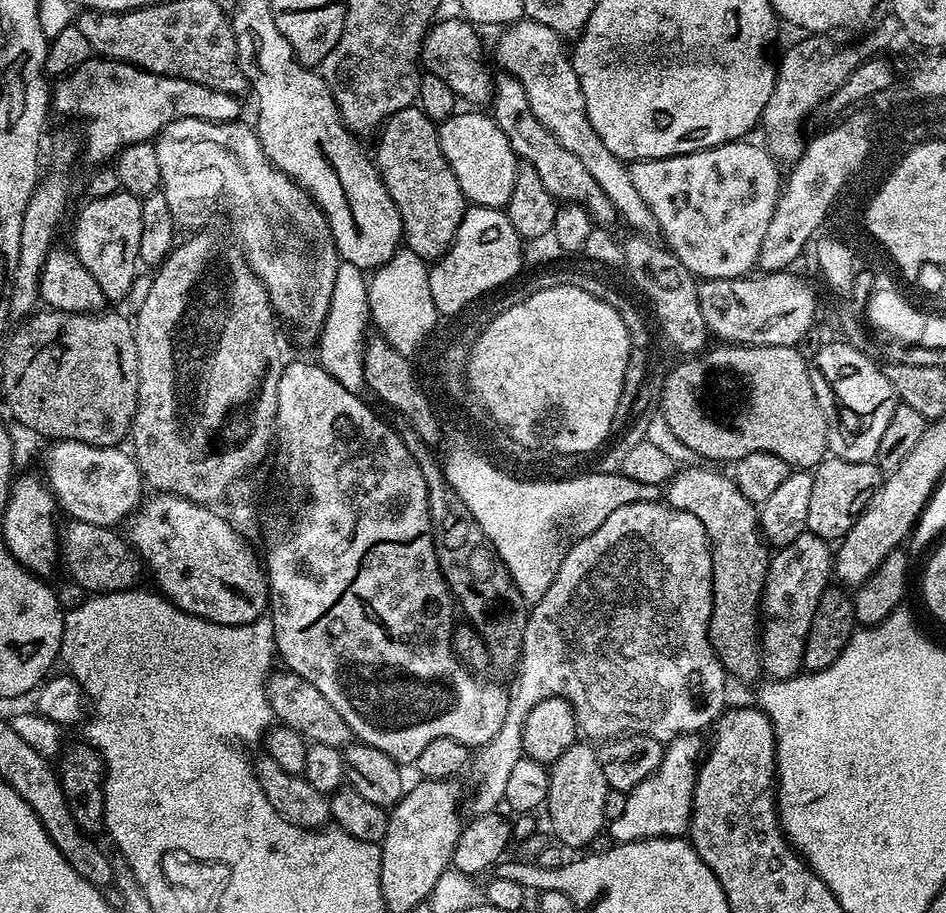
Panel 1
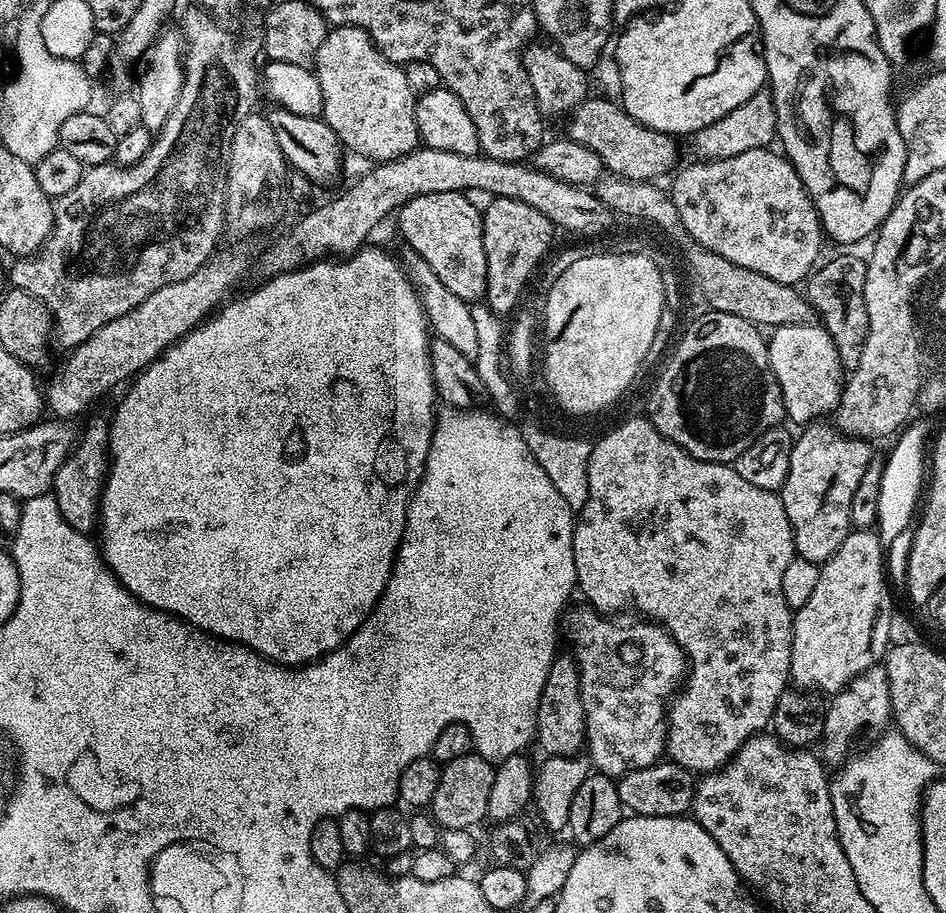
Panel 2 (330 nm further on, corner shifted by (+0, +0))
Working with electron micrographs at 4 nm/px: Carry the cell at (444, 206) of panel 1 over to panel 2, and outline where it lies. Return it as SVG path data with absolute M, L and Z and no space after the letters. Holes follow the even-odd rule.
M333 27L328 33L328 37L322 42L322 46L318 50L314 61L314 71L318 82L322 86L322 102L324 103L324 111L322 119L334 130L334 134L345 149L350 153L357 152L360 156L365 156L366 159L372 160L368 162L383 162L385 160L397 160L407 154L413 152L420 144L420 131L418 130L418 122L416 121L416 93L410 90L410 82L406 82L406 74L401 65L390 62L390 58L386 58L376 48L376 43L368 37L368 35L360 28L337 28Z

